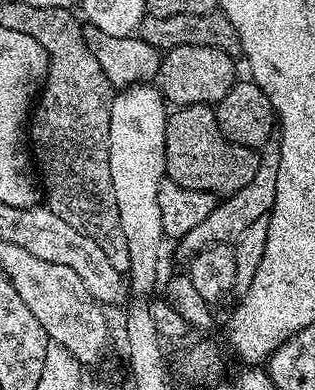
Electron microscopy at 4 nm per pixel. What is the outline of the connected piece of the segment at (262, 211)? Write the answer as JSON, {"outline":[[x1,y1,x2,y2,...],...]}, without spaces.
{"outline":[[268,144,262,147,259,154,259,167,253,176,253,180,249,180,249,184,245,184,245,188,241,188,237,192,226,195,216,206,213,212,209,212,209,216,205,216,205,220,201,220,201,224,197,224,197,228,193,228,193,232,189,232,185,237,178,239,179,254,184,260,190,260,195,257,197,252,201,252,206,246,212,246,215,242,234,243,241,236,241,232,249,227,249,224,255,223,261,216,270,215,275,197,277,196,277,172,279,171,279,148,278,145]]}

